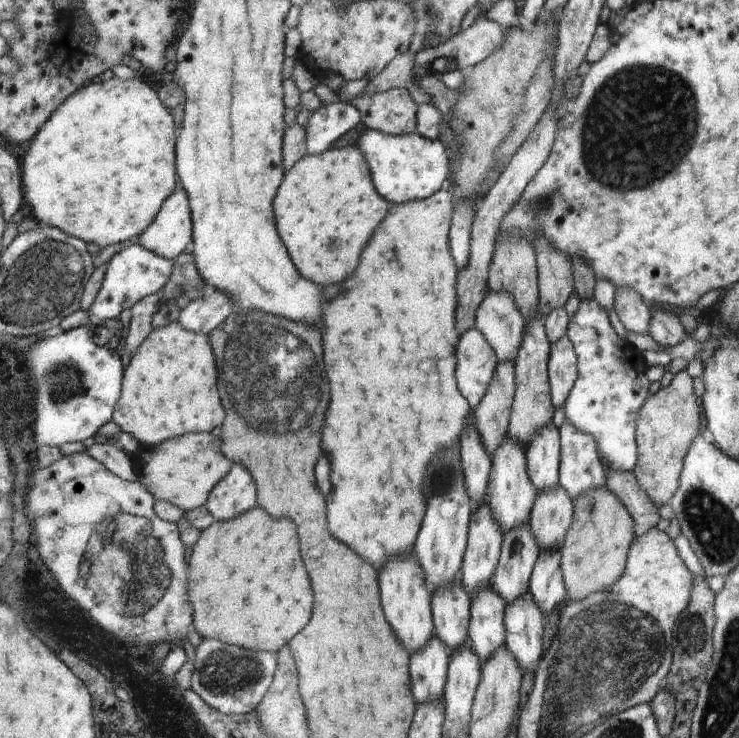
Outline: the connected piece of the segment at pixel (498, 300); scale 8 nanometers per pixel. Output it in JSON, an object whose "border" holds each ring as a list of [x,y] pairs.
{"border":[[[489,290],[485,294],[475,312],[475,327],[486,337],[499,362],[515,362],[524,340],[526,322],[507,290]]]}

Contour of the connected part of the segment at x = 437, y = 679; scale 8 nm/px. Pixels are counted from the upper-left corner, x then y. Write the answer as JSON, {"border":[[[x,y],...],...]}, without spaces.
{"border":[[[436,637],[428,646],[414,651],[410,680],[414,680],[414,698],[418,705],[427,703],[427,700],[443,700],[450,655],[449,648]]]}

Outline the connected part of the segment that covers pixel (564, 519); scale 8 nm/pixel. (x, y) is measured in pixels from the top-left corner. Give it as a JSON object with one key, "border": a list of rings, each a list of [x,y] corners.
{"border":[[[561,486],[537,491],[537,498],[528,526],[542,549],[554,549],[563,545],[563,540],[572,526],[574,515],[573,498]]]}

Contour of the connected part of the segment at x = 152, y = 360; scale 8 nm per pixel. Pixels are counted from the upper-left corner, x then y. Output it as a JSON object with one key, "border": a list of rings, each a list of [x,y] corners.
{"border":[[[176,320],[166,326],[153,328],[130,358],[126,365],[125,382],[113,421],[124,433],[131,434],[141,447],[154,447],[168,439],[177,439],[189,433],[207,433],[214,426],[222,424],[226,414],[220,404],[216,384],[216,362],[208,335],[184,329]]]}

